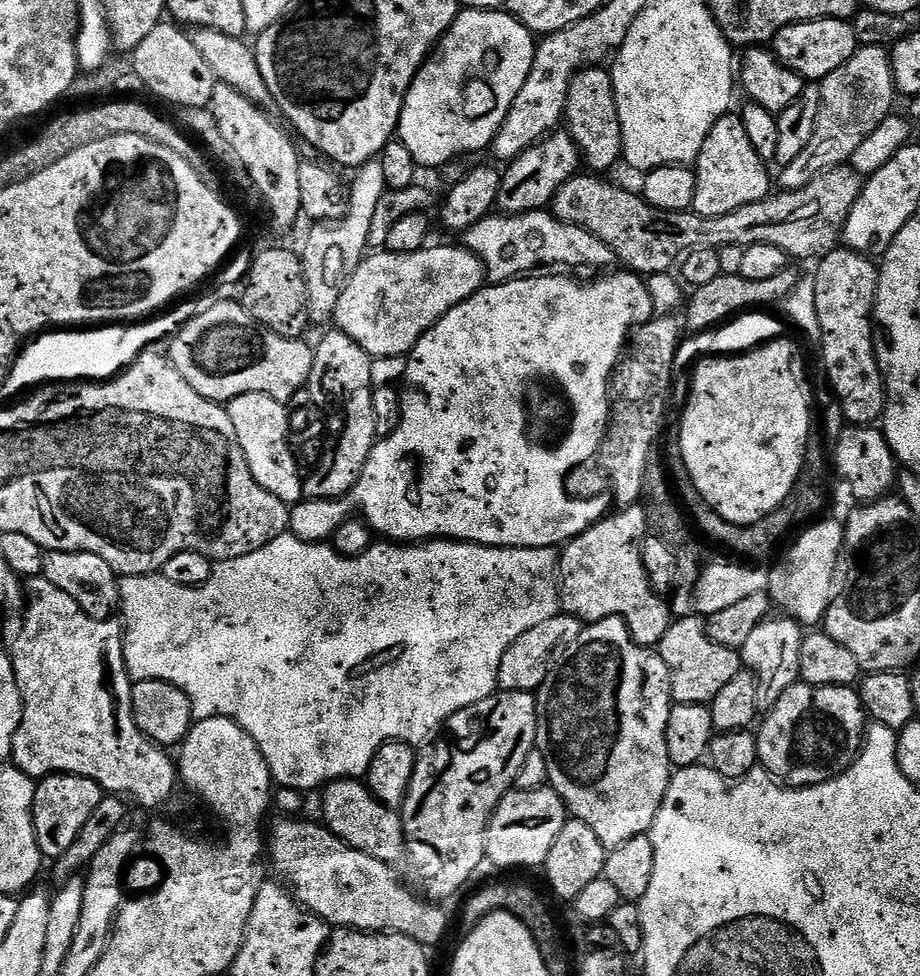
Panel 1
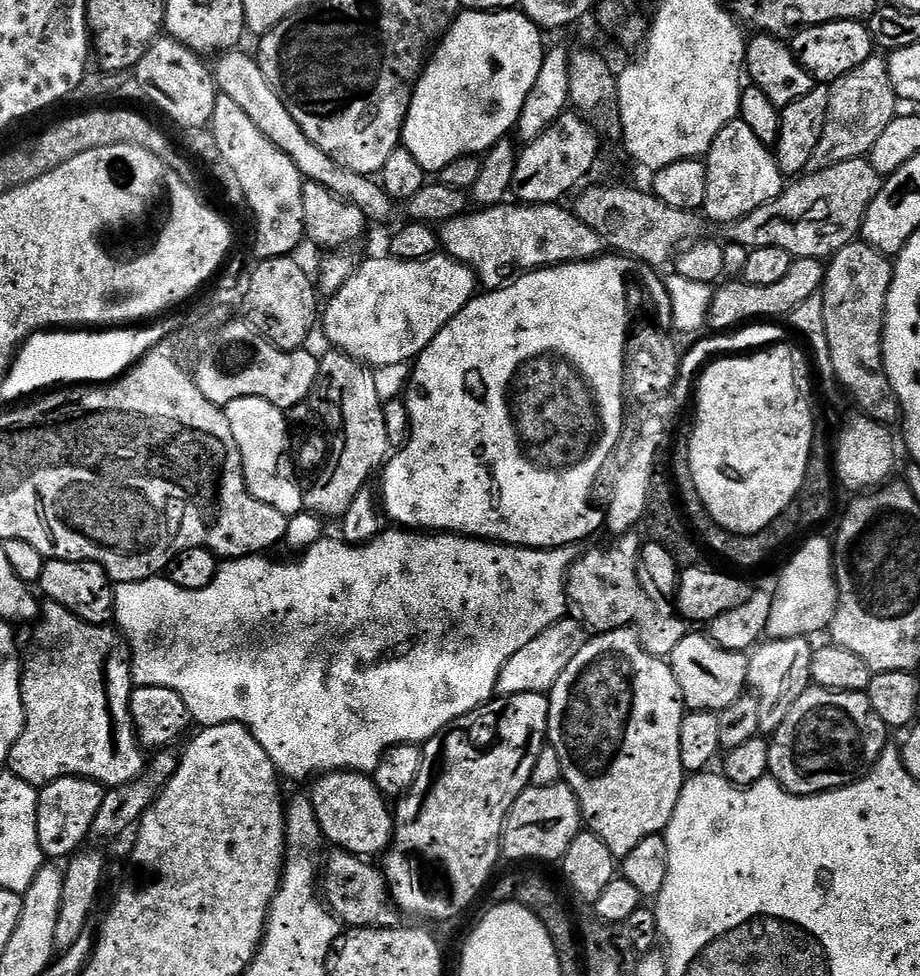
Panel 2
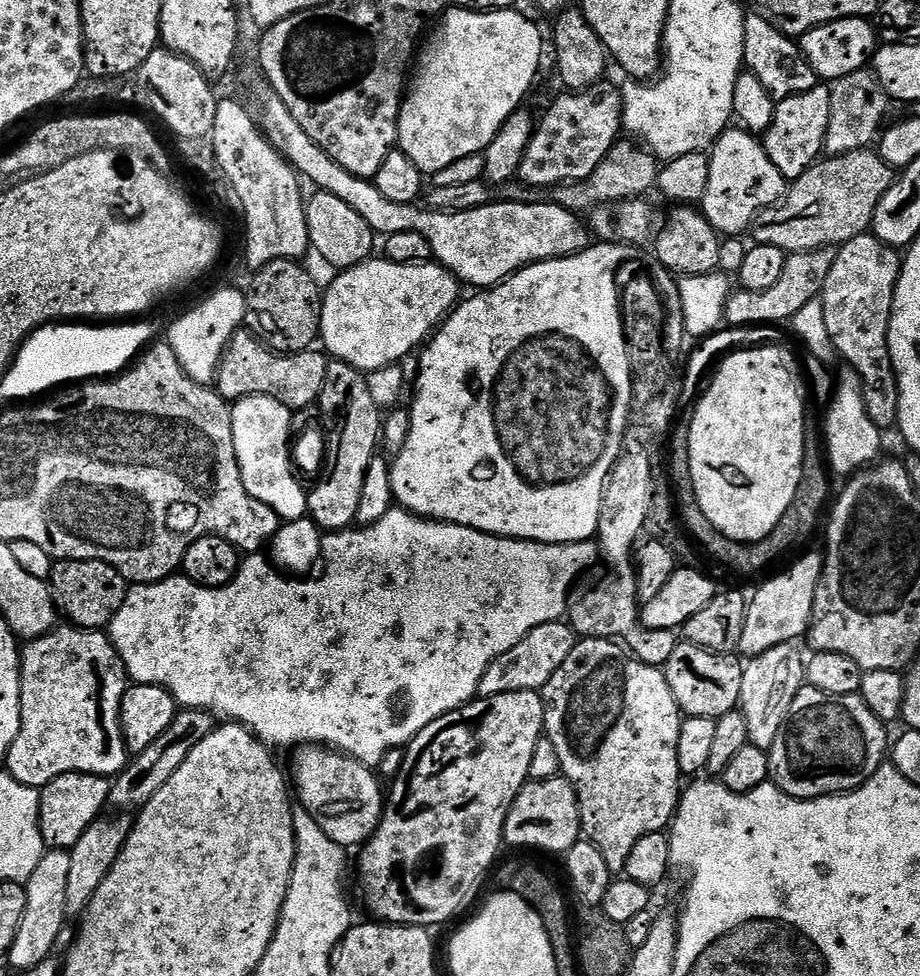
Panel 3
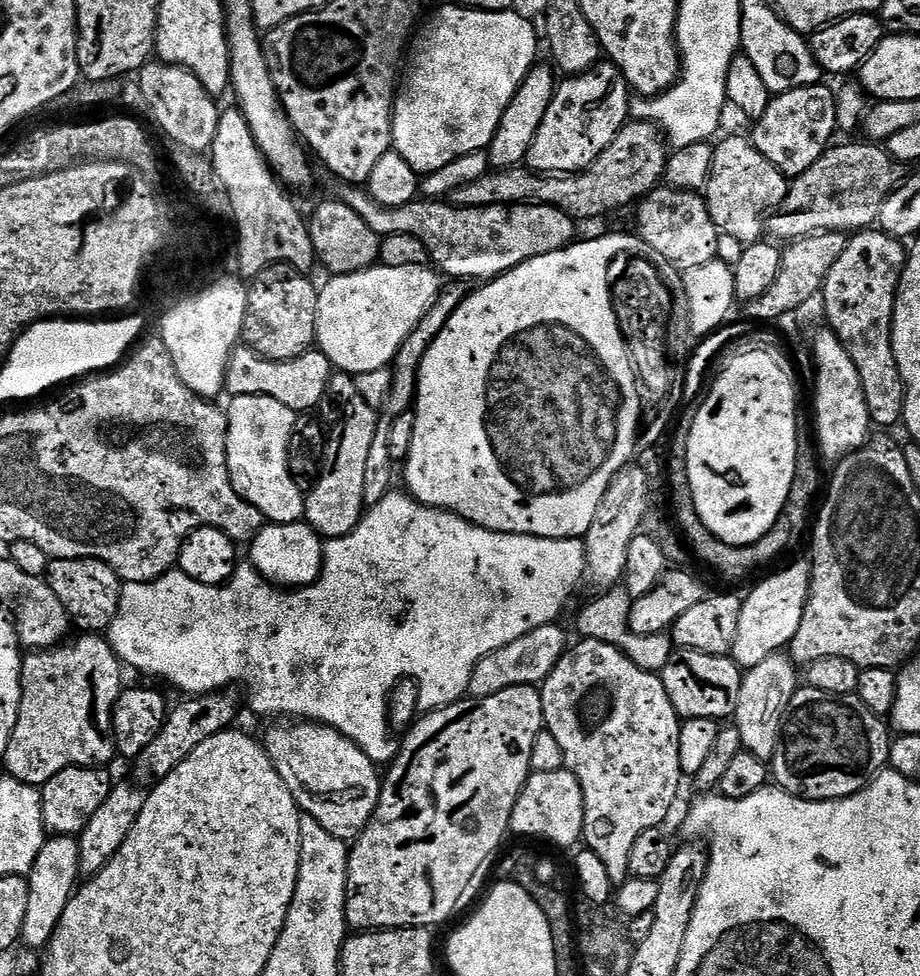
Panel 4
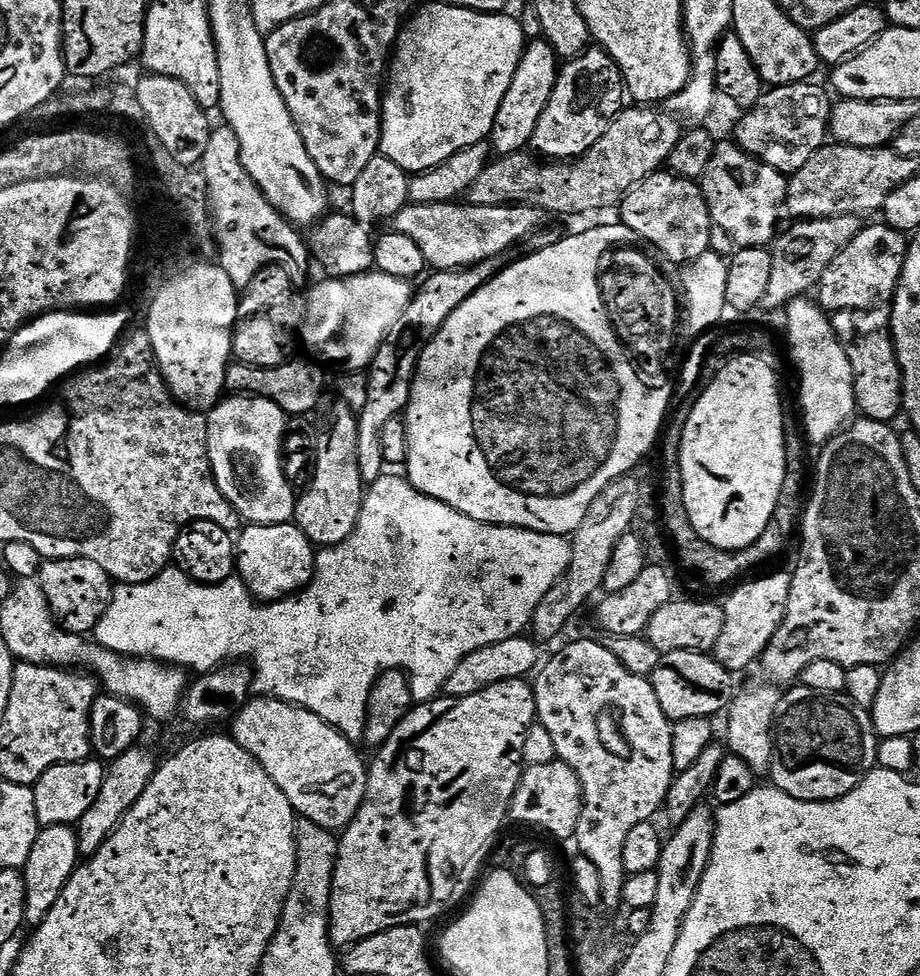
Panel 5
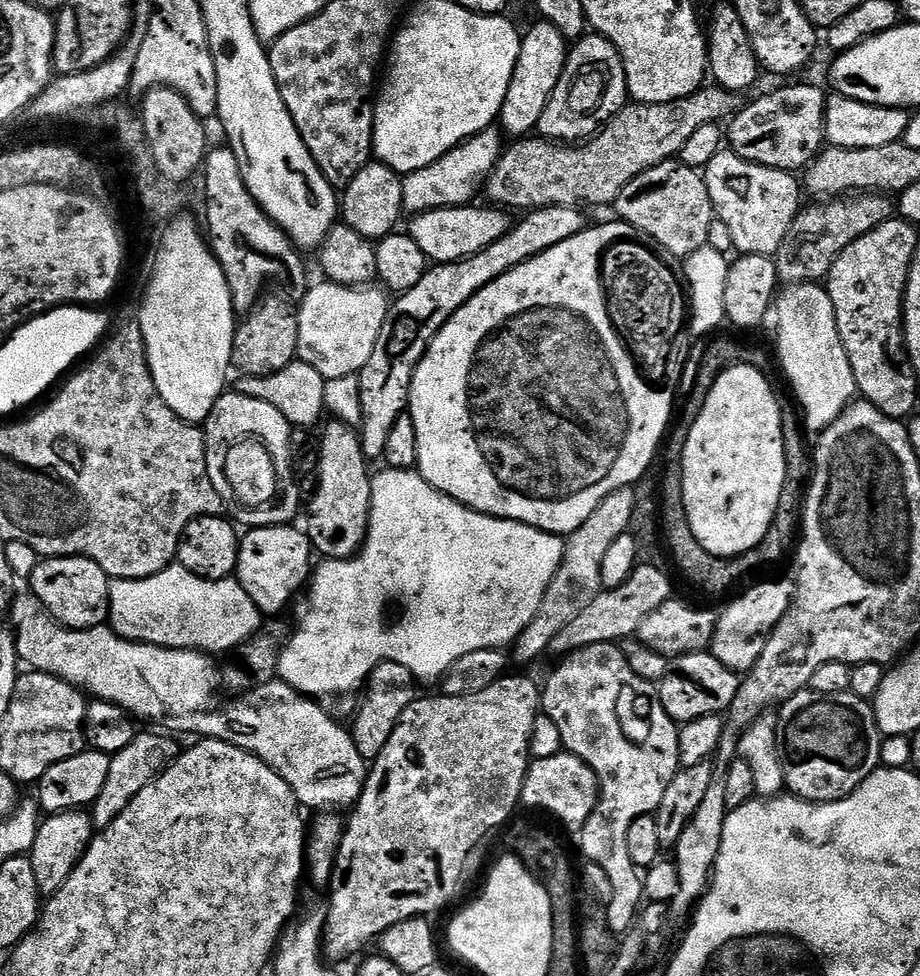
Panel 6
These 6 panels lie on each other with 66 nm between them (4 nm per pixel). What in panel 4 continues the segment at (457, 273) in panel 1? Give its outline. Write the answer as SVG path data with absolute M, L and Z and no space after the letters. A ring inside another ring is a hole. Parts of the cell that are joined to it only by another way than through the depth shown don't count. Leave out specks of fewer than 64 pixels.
M377 263L361 272L332 276L329 284L319 289L315 347L330 358L333 369L344 374L389 367L408 335L436 305L442 291L440 280L439 271L423 264L386 266Z

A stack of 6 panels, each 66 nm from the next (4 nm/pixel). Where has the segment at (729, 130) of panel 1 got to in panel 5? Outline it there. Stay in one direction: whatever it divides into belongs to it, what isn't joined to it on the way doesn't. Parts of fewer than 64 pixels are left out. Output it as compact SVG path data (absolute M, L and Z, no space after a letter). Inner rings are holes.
M735 142L717 143L716 153L702 177L704 197L708 200L708 209L712 215L713 225L726 230L736 246L740 248L762 248L771 245L778 235L776 223L788 198L788 180L785 173L766 166L761 160L747 156Z

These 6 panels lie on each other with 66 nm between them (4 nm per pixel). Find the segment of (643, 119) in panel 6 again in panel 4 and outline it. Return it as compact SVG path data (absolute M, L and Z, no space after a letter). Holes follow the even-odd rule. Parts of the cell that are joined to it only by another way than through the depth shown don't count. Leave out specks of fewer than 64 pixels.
M645 120L629 122L585 172L549 174L533 172L527 166L489 170L482 178L474 178L474 182L458 186L450 200L457 208L489 208L495 204L549 204L577 221L592 220L615 208L624 208L632 203L635 205L664 180L664 146L665 137L655 124Z

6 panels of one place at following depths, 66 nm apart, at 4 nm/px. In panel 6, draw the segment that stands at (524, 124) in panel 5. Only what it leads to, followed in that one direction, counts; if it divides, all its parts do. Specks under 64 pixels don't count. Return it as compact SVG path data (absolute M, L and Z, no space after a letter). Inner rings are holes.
M547 22L539 23L534 25L529 32L525 31L523 33L518 62L514 66L514 78L510 78L510 90L506 90L506 102L500 111L499 127L505 133L508 131L512 135L512 138L527 137L539 129L542 114L554 94L554 86L558 86L558 78L562 78L562 70L568 61L568 53L570 51L569 41L565 40L564 35L552 24Z

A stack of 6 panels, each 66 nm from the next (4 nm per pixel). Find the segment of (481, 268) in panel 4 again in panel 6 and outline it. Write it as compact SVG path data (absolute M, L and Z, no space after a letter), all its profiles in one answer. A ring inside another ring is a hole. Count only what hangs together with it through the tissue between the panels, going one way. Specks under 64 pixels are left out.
M461 206L458 208L435 208L429 212L418 212L411 217L412 220L406 228L407 235L414 238L414 242L418 242L422 254L428 256L429 261L436 264L449 264L455 260L465 260L474 254L478 254L482 250L486 250L486 246L490 246L494 242L498 242L498 238L502 238L508 233L510 227L509 213L501 210L496 206L487 206L488 208L476 208L477 206Z

